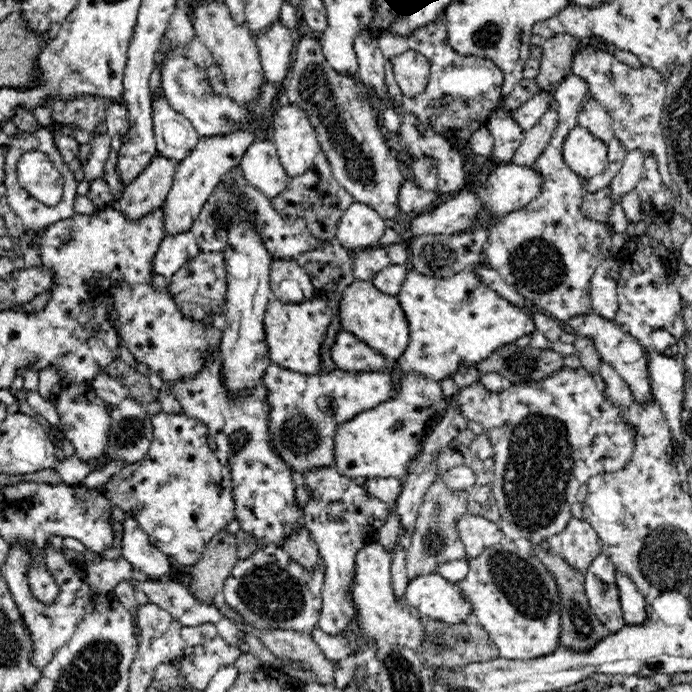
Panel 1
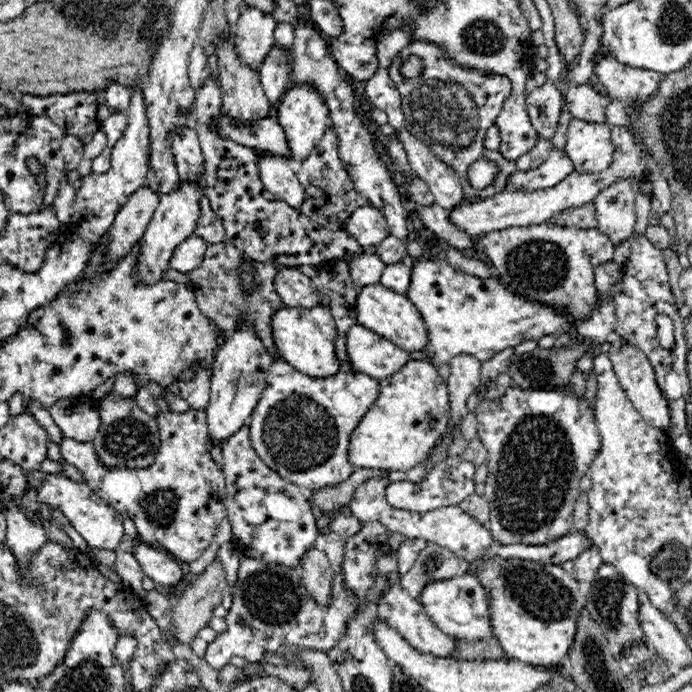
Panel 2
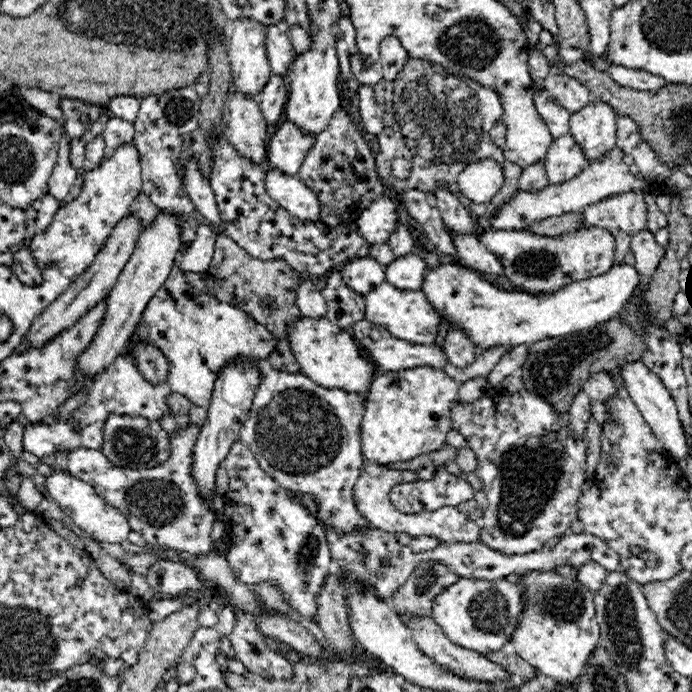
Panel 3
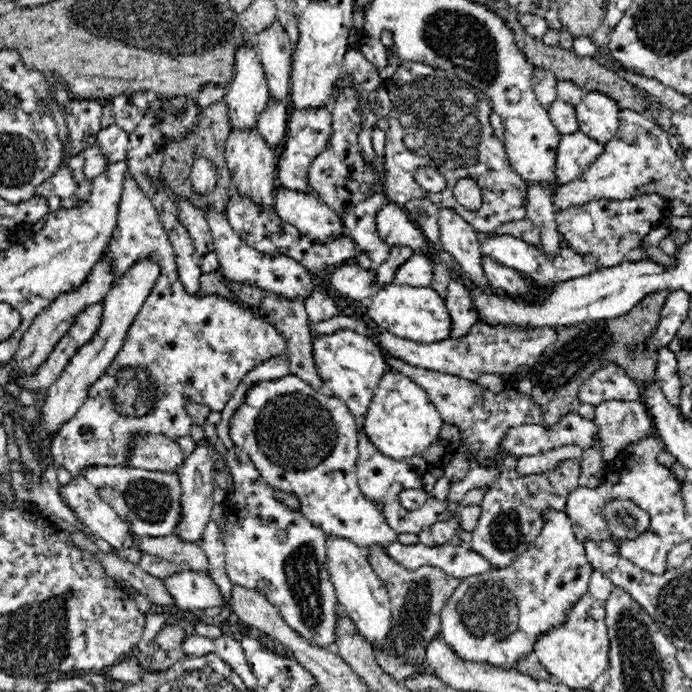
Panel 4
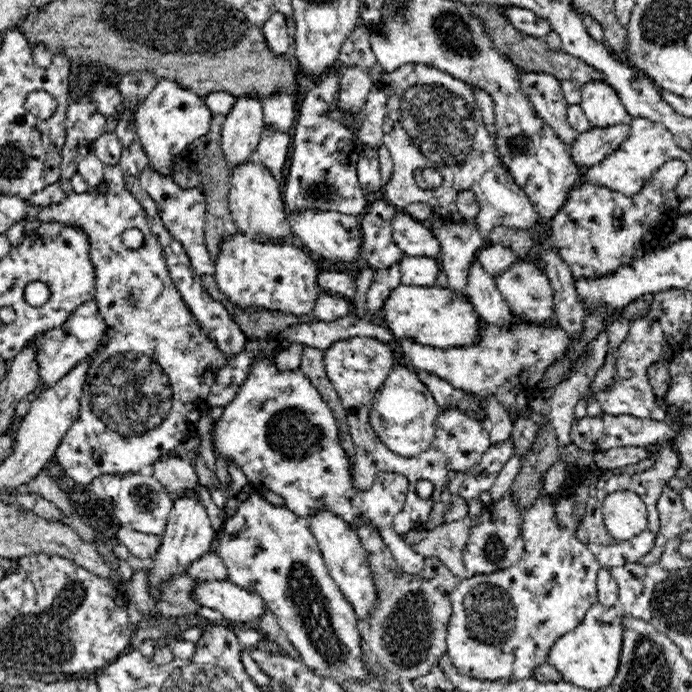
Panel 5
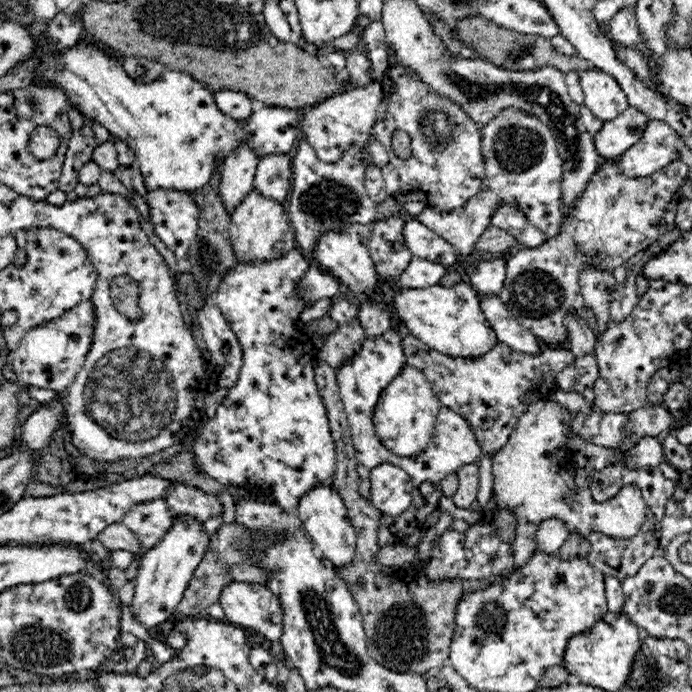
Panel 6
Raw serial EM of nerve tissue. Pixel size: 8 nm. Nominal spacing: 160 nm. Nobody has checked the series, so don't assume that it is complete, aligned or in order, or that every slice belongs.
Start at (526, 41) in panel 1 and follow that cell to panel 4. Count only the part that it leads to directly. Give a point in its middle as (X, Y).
(431, 26)

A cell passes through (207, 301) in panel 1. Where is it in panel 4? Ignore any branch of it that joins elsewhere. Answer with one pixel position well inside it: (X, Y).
(290, 319)

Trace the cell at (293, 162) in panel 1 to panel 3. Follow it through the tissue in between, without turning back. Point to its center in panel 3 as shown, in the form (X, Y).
(315, 97)

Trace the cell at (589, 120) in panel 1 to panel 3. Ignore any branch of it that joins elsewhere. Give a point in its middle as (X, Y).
(574, 95)

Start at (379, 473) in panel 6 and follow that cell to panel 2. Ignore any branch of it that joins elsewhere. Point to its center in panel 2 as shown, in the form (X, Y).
(302, 427)

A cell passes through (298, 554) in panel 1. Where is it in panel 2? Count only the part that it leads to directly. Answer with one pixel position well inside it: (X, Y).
(317, 572)

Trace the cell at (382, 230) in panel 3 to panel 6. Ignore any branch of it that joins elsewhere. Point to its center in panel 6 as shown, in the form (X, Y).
(423, 243)

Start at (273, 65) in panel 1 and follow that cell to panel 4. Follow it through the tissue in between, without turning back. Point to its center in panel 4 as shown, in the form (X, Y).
(272, 124)

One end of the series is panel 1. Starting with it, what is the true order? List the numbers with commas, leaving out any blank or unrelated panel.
1, 2, 3, 4, 5, 6

